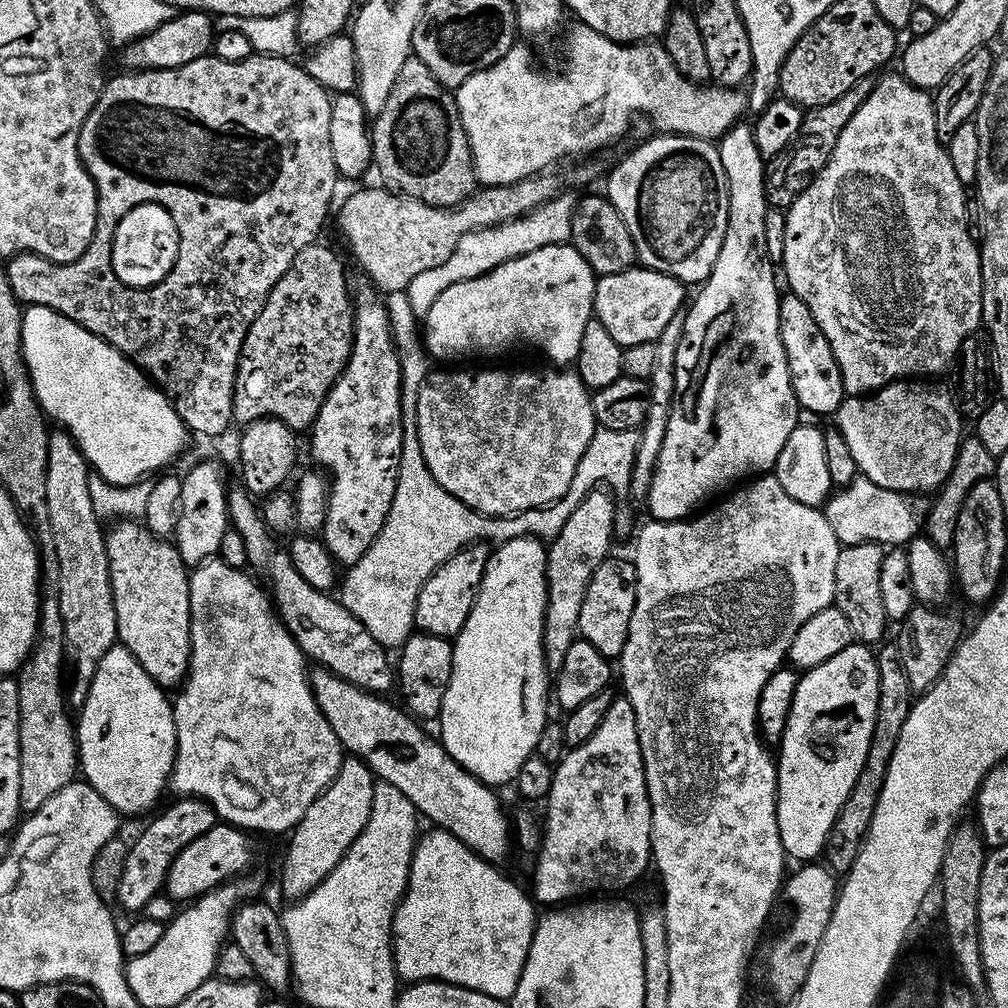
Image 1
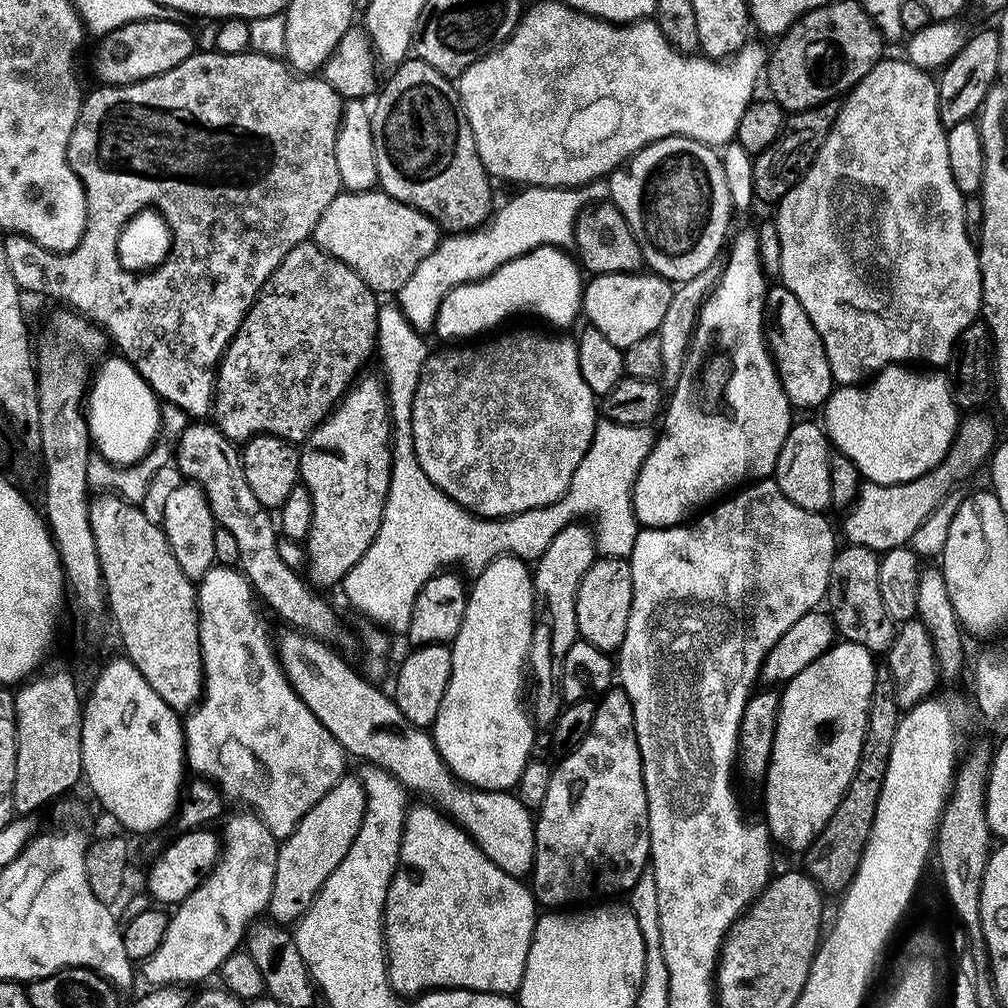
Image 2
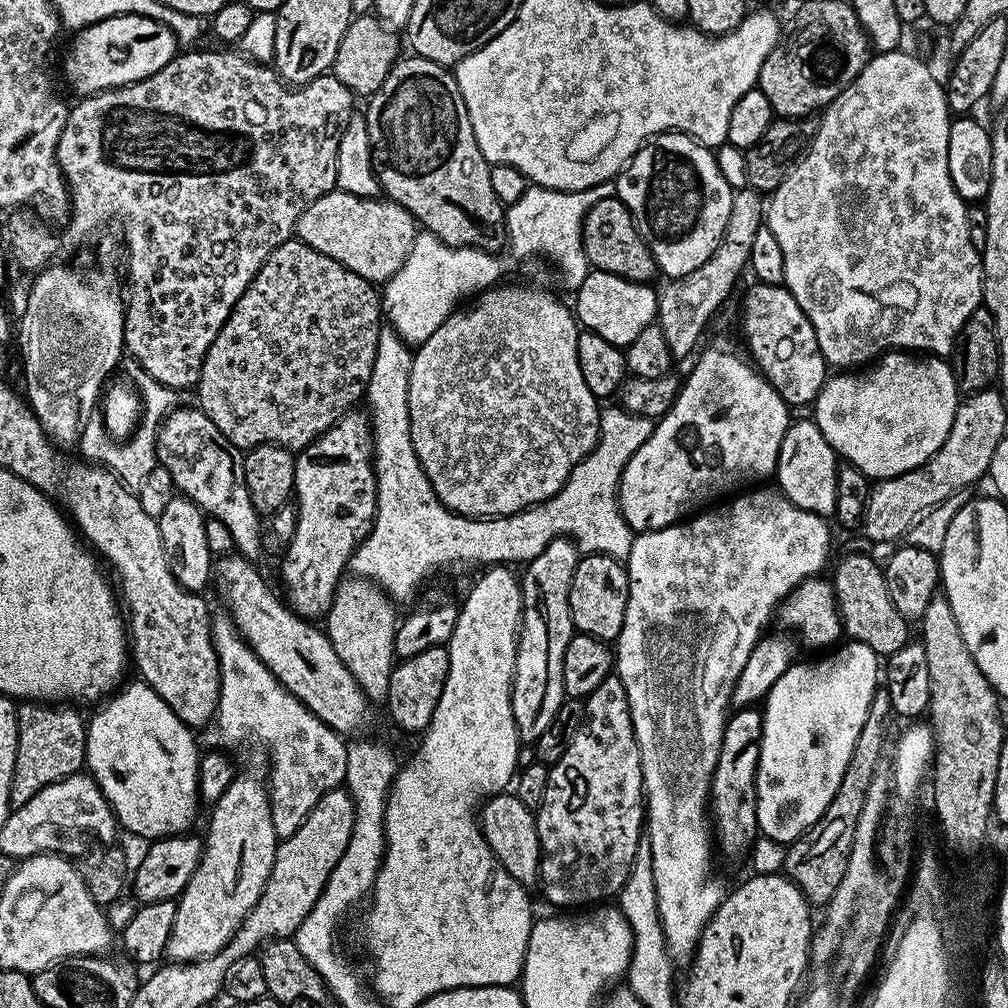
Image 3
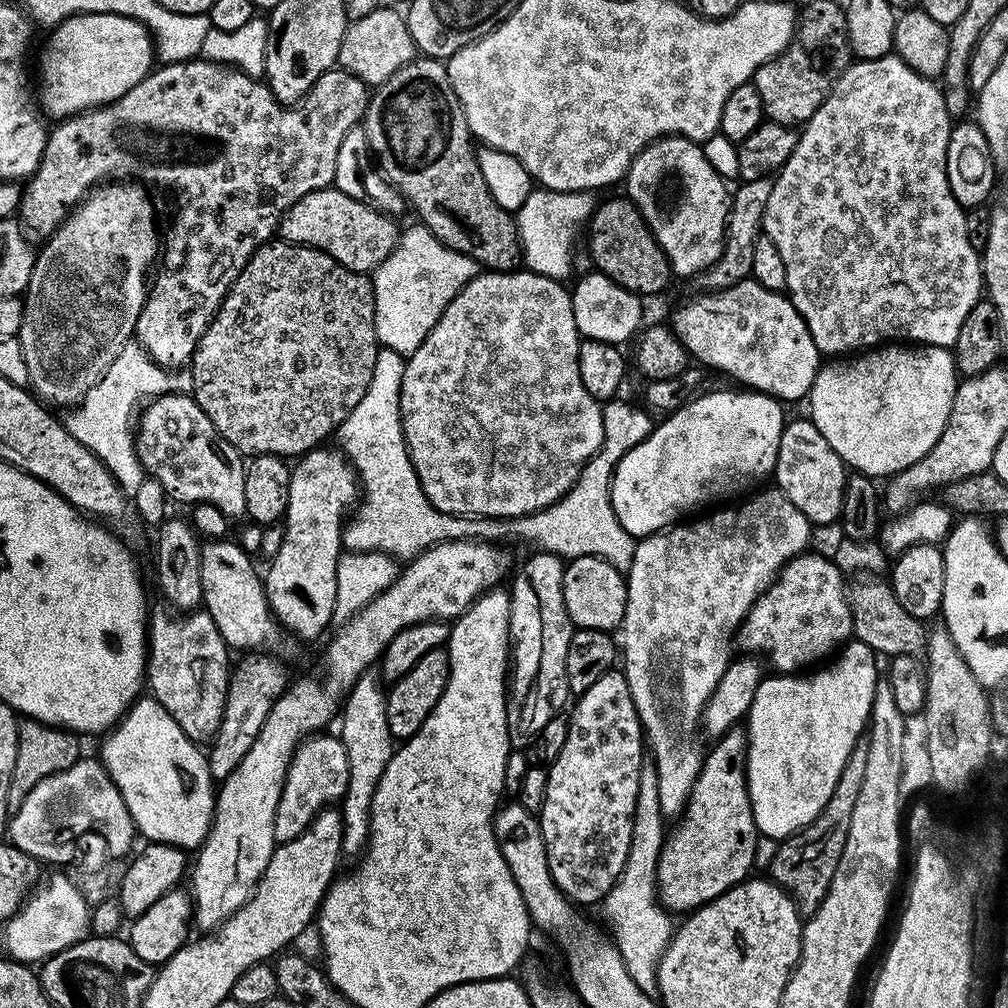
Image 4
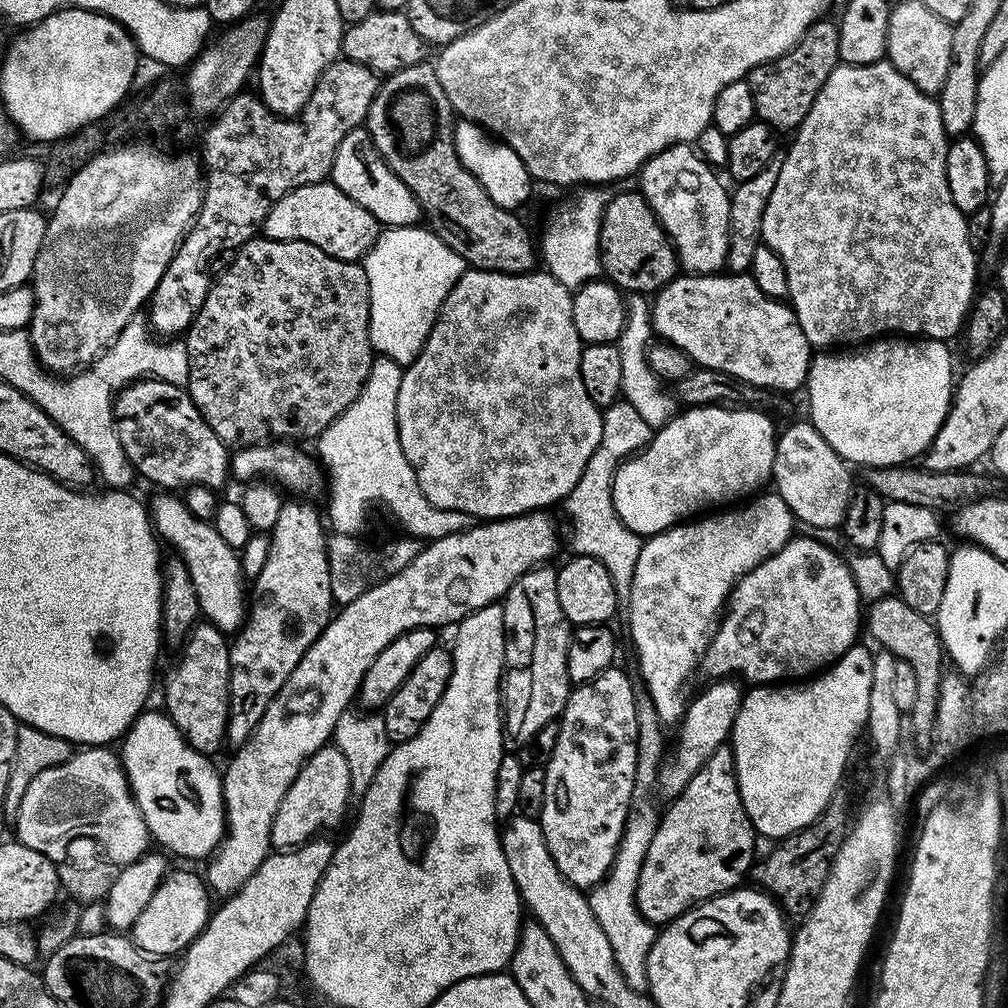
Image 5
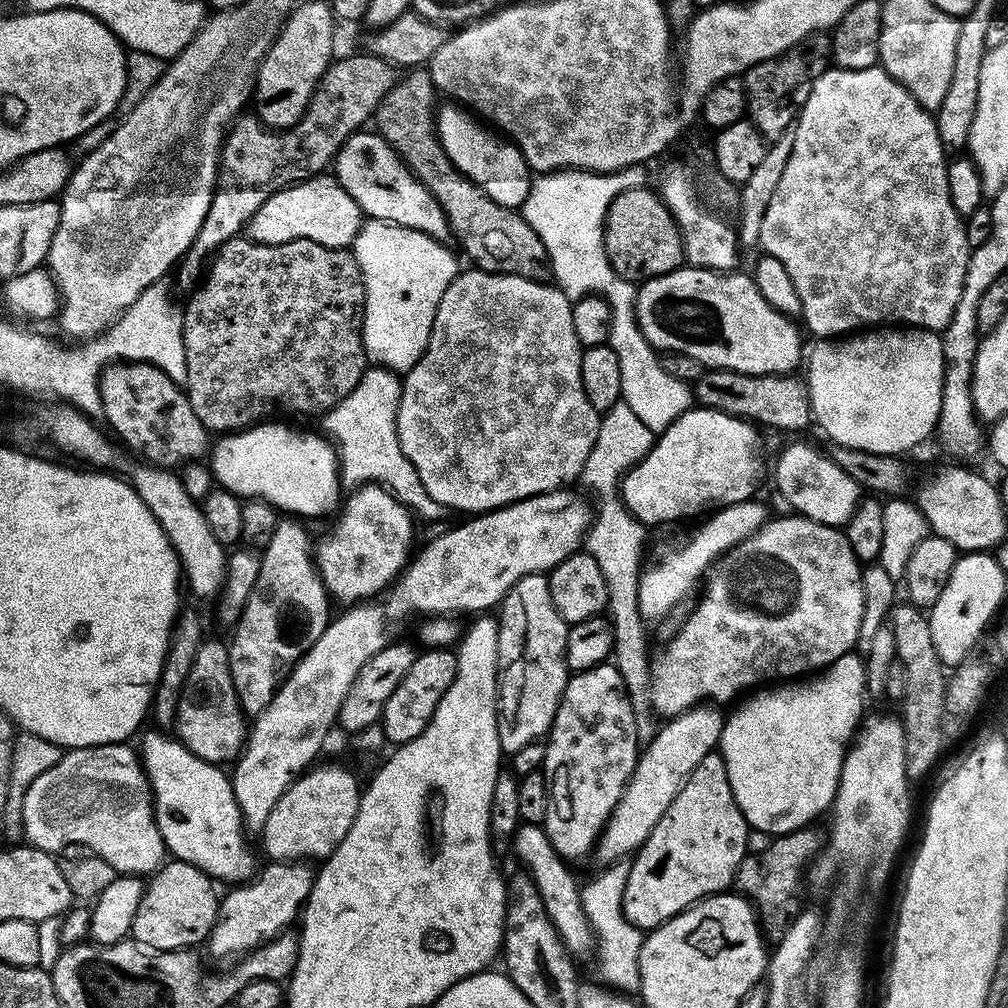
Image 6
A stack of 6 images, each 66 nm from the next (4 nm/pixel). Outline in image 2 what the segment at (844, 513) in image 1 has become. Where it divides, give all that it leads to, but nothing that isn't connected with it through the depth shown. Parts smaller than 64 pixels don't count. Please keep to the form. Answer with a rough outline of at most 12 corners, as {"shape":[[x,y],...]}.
{"shape":[[968,414],[934,470],[901,484],[861,483],[848,544],[883,554],[914,530],[998,443]]}

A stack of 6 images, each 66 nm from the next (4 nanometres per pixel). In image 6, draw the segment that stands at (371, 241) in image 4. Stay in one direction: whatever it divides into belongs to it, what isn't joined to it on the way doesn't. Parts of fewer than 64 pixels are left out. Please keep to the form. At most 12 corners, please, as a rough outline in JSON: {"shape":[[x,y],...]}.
{"shape":[[335,175],[275,192],[250,218],[257,244],[348,250],[362,213]]}

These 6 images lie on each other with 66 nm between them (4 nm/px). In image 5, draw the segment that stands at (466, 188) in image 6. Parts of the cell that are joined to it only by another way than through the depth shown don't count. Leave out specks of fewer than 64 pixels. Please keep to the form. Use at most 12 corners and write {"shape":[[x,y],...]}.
{"shape":[[428,62],[391,73],[366,129],[473,269],[527,274],[537,241],[454,146]]}

